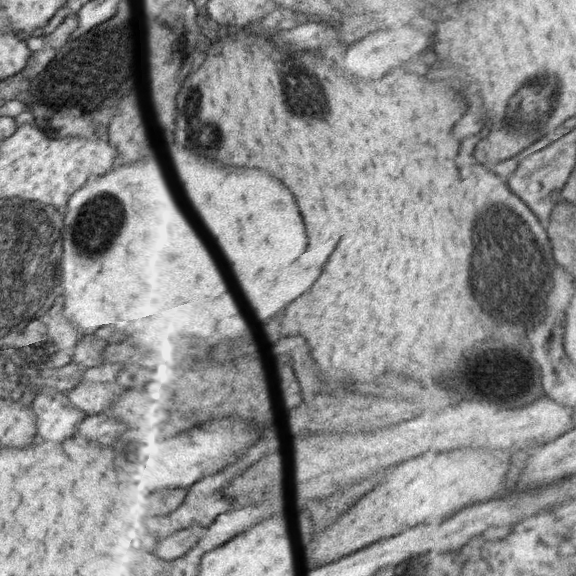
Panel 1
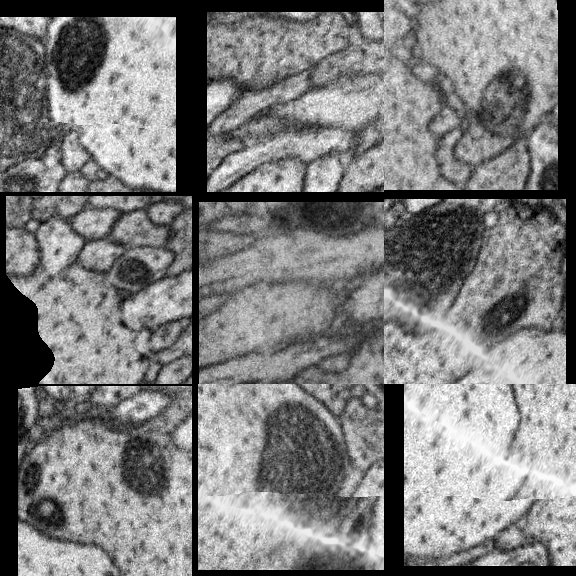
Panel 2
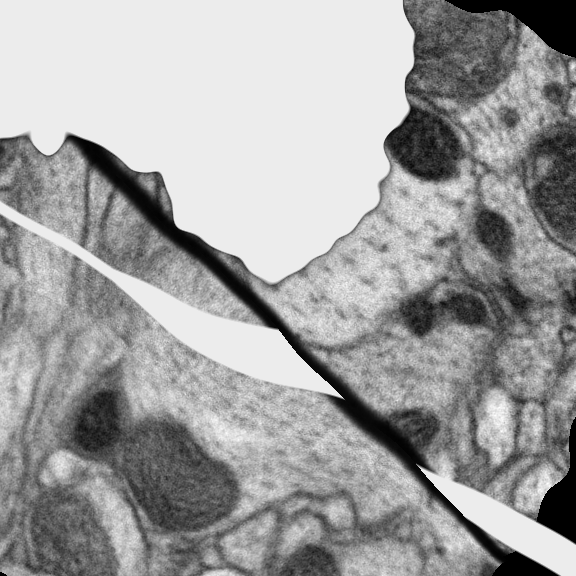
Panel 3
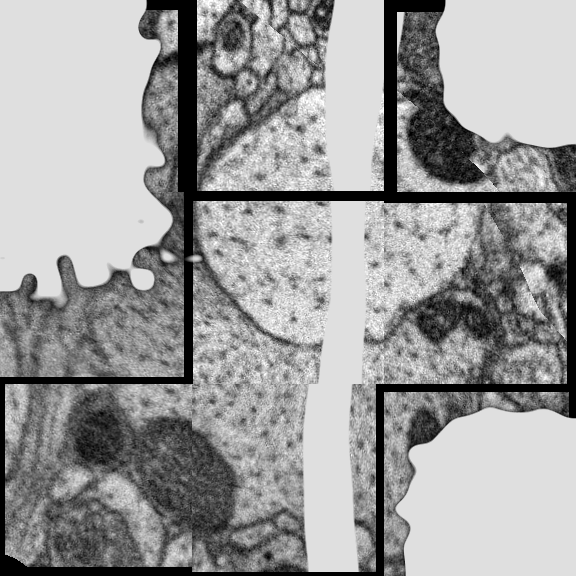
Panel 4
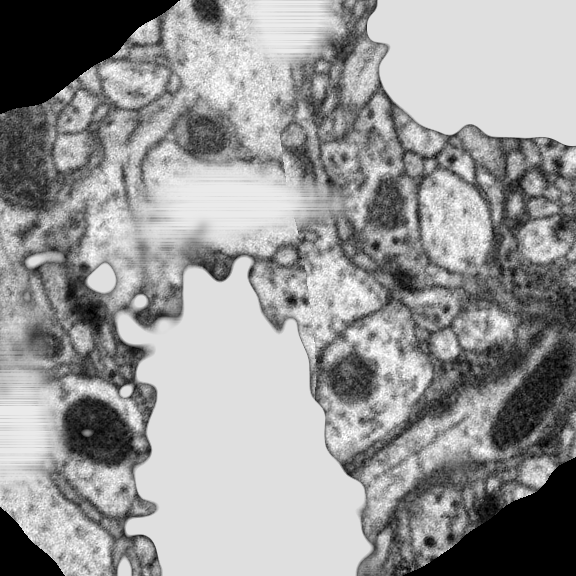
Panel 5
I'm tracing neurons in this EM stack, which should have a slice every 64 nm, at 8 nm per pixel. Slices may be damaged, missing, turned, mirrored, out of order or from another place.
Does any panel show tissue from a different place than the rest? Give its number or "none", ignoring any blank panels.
5

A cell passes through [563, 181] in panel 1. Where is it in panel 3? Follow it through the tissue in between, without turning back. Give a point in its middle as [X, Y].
[245, 545]

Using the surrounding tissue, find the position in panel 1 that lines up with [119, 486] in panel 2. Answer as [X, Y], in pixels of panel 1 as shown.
[282, 115]

